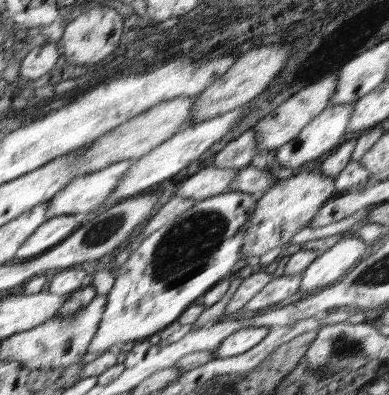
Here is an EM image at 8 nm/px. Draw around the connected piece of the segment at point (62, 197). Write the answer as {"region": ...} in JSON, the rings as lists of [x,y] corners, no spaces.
{"region":[[[132,159],[116,162],[93,174],[72,179],[49,200],[48,218],[63,214],[95,214],[107,196],[115,191],[114,187],[120,186],[118,182],[122,182],[122,176],[128,174],[134,162],[136,160]]]}

